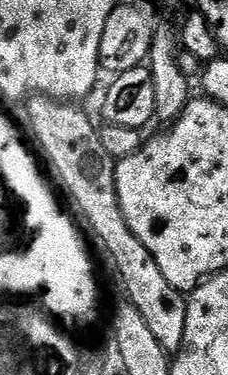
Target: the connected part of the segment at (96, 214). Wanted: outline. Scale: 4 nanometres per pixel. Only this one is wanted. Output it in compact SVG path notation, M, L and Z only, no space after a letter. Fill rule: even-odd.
M33 95L27 100L26 106L28 106L28 123L32 126L32 135L40 142L40 147L48 158L47 170L50 175L52 170L51 178L53 180L56 178L60 182L59 190L61 192L64 190L72 198L73 205L80 210L80 215L88 222L89 229L104 242L113 265L120 270L120 275L124 278L124 285L128 289L127 298L138 309L138 313L142 313L146 325L150 325L150 333L158 337L158 345L162 345L169 353L179 351L184 344L187 298L181 292L174 290L170 281L166 281L166 277L162 277L162 269L158 269L150 249L146 249L146 245L142 245L142 241L134 237L130 225L126 225L126 217L122 213L116 192L116 163L112 156L106 153L106 149L102 149L98 127L92 124L91 117L80 108L83 106L72 101L57 101L48 95Z

